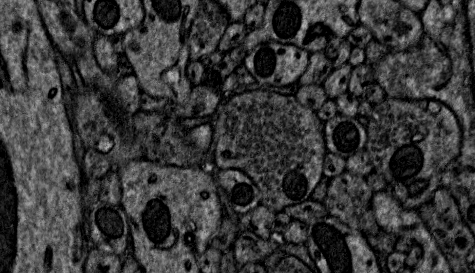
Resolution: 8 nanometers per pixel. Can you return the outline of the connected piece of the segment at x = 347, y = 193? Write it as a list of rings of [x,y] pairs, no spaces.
[[[344,171],[329,180],[322,202],[328,215],[364,235],[377,235],[381,228],[371,206],[374,191],[366,178]]]

